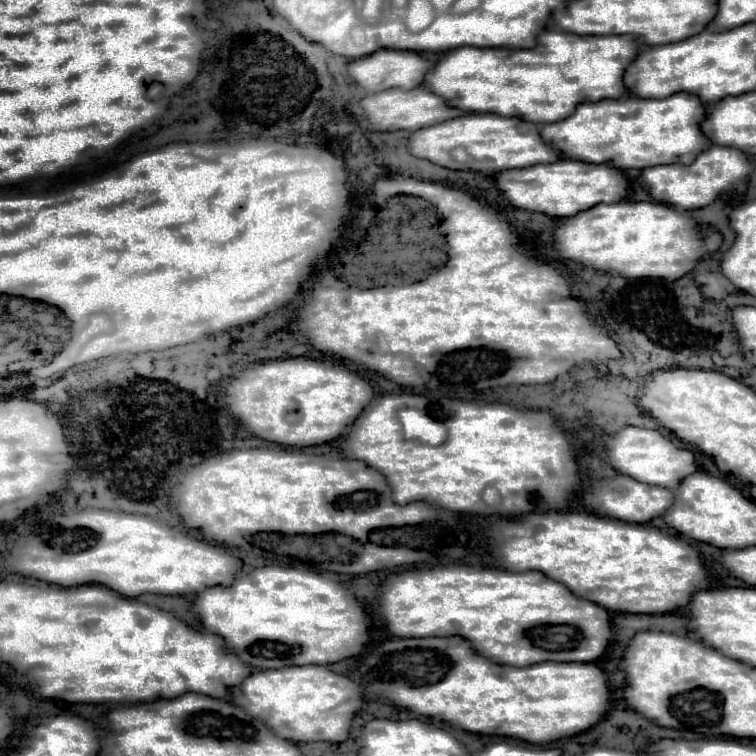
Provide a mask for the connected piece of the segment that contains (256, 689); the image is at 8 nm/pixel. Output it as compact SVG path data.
M291 666L279 670L257 670L231 690L231 702L247 714L263 720L269 728L293 742L345 742L355 714L365 698L363 688L327 666Z

